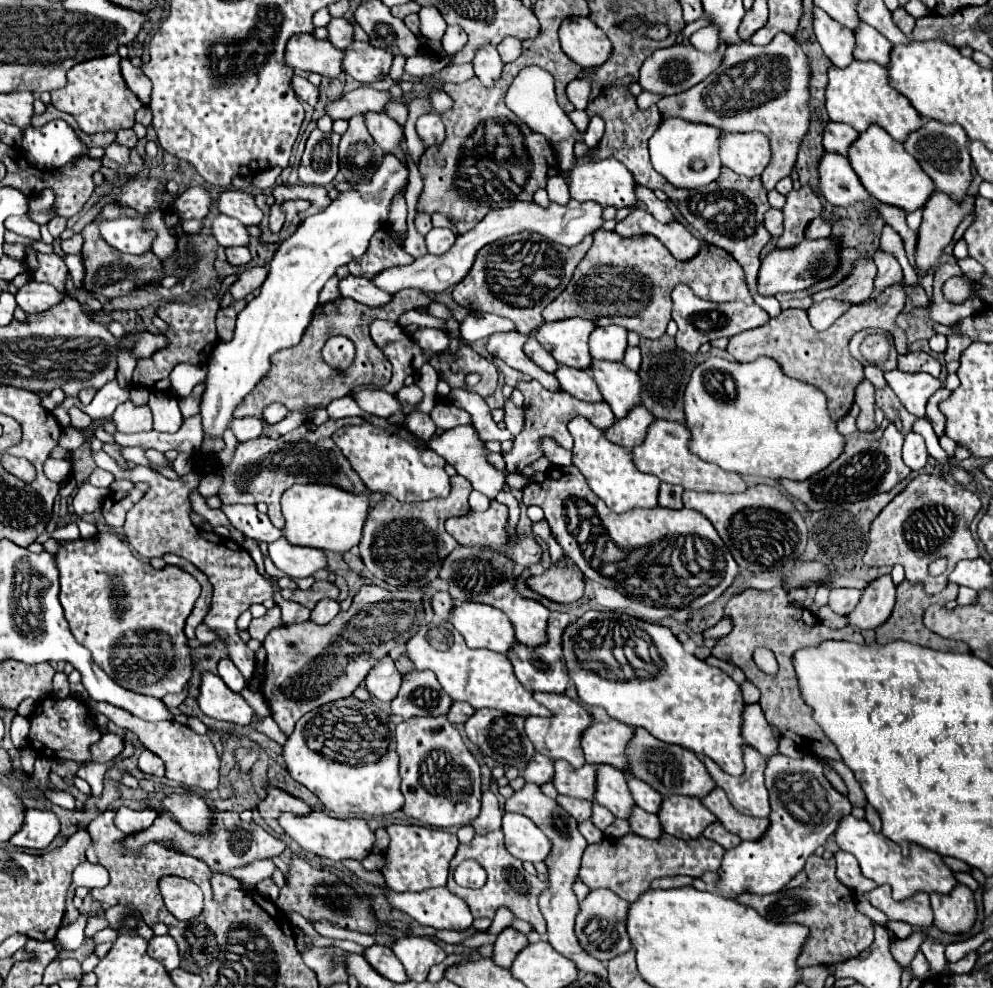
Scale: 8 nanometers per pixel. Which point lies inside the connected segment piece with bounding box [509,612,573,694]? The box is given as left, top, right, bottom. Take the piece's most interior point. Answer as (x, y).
(542, 669)

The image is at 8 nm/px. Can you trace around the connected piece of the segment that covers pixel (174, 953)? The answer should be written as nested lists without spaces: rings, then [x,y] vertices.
[[[165,934],[165,936],[153,936],[149,940],[149,956],[155,958],[155,960],[159,960],[167,970],[175,970],[181,964],[177,944],[175,944],[175,940],[169,934]]]

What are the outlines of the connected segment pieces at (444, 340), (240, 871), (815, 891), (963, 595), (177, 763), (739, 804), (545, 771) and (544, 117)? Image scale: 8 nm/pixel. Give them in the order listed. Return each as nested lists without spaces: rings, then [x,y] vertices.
[[[419,328],[415,334],[413,334],[415,342],[427,350],[427,352],[433,352],[433,354],[441,354],[449,348],[451,344],[451,338],[449,334],[441,332],[441,330],[431,330],[431,328]]]
[[[257,860],[253,864],[247,864],[235,870],[227,870],[227,874],[239,880],[243,890],[255,890],[257,882],[261,882],[263,878],[269,878],[273,870],[275,870],[275,864],[271,860]]]
[[[811,856],[807,858],[803,870],[807,872],[807,882],[795,890],[783,888],[781,892],[767,894],[767,896],[757,896],[747,892],[739,896],[737,902],[743,902],[745,906],[759,910],[763,918],[775,922],[797,922],[811,930],[807,946],[799,956],[801,968],[817,966],[817,964],[829,966],[829,964],[839,964],[847,958],[857,958],[873,942],[873,922],[857,910],[851,890],[847,890],[847,886],[843,886],[835,878],[835,859],[832,857],[823,860],[819,856]]]
[[[960,586],[958,590],[958,596],[956,599],[958,605],[969,606],[969,604],[975,604],[977,602],[977,591]]]
[[[85,700],[85,706],[91,712],[105,714],[119,728],[133,730],[139,736],[141,744],[163,760],[163,764],[165,764],[165,776],[169,780],[175,780],[175,782],[179,782],[183,786],[189,786],[189,788],[201,788],[201,790],[207,790],[207,792],[217,788],[221,760],[219,760],[219,756],[215,752],[215,746],[213,746],[213,742],[209,740],[207,734],[205,736],[199,736],[189,726],[179,724],[179,722],[173,722],[173,720],[167,720],[167,722],[145,722],[141,718],[131,716],[127,710],[117,708],[117,706],[111,706],[107,702]]]
[[[751,746],[743,748],[745,758],[745,774],[741,778],[725,774],[713,760],[703,758],[703,764],[707,766],[709,774],[713,776],[715,784],[725,790],[731,804],[747,816],[757,818],[769,818],[769,794],[765,788],[765,758]]]
[[[535,754],[533,760],[527,764],[527,768],[523,770],[523,778],[539,786],[551,782],[553,774],[555,774],[555,762],[551,758],[545,758],[543,754]]]
[[[527,66],[517,74],[517,78],[513,80],[513,84],[509,86],[509,90],[505,94],[505,106],[511,108],[511,112],[515,112],[533,132],[543,134],[549,144],[555,144],[563,138],[581,140],[581,136],[575,130],[575,126],[571,124],[571,120],[567,118],[567,114],[557,104],[555,88],[553,88],[553,76],[539,66]]]

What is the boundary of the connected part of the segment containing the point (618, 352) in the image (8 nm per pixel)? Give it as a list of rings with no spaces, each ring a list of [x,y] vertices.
[[[605,326],[595,328],[591,338],[591,356],[597,360],[609,360],[609,362],[621,362],[627,350],[627,330],[621,326]]]

